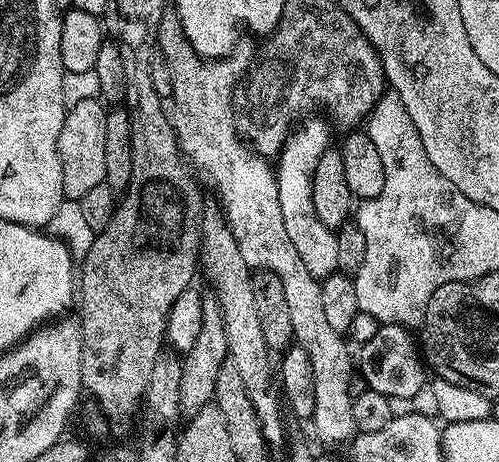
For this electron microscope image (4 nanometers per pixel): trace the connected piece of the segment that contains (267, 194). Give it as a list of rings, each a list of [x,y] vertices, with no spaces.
[[[175,16],[162,17],[157,29],[155,46],[171,72],[171,88],[173,89],[171,117],[173,131],[177,133],[177,142],[181,145],[182,155],[199,171],[204,185],[208,189],[209,186],[213,189],[218,202],[216,205],[224,214],[225,222],[231,228],[231,236],[235,236],[235,244],[250,271],[270,270],[275,272],[275,276],[279,276],[279,281],[283,284],[283,293],[287,300],[296,345],[302,346],[307,352],[307,356],[311,358],[311,369],[315,372],[315,412],[311,419],[313,430],[329,446],[337,446],[345,441],[348,443],[357,434],[355,416],[351,416],[354,397],[351,393],[349,394],[349,385],[353,382],[353,376],[355,378],[355,358],[352,353],[349,355],[350,343],[342,334],[335,332],[331,324],[327,324],[323,313],[320,281],[315,276],[311,276],[311,272],[307,272],[303,260],[299,260],[299,252],[295,252],[295,244],[291,244],[287,236],[287,227],[283,225],[283,211],[279,209],[277,176],[270,159],[258,154],[242,137],[239,133],[239,122],[235,117],[235,110],[233,114],[233,93],[236,90],[238,93],[239,83],[251,66],[249,50],[245,44],[241,44],[228,58],[216,60],[200,58],[185,38],[181,22]]]

